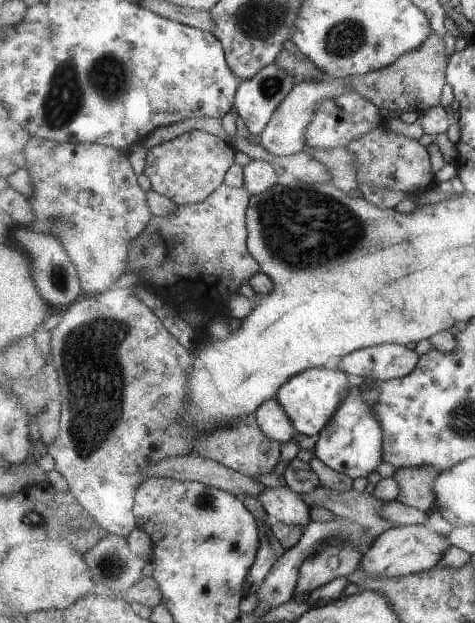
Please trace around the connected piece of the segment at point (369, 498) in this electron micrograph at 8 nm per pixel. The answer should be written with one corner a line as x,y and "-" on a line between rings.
321,485
312,492
301,494
303,501
310,508
320,507
328,509
335,513
336,516
351,519
355,523
360,523
366,528
381,525
385,528
393,528
393,523
389,523
387,519
383,519
379,515
379,509
385,505
386,501
377,499
373,493
369,491
346,491
339,492
327,489

